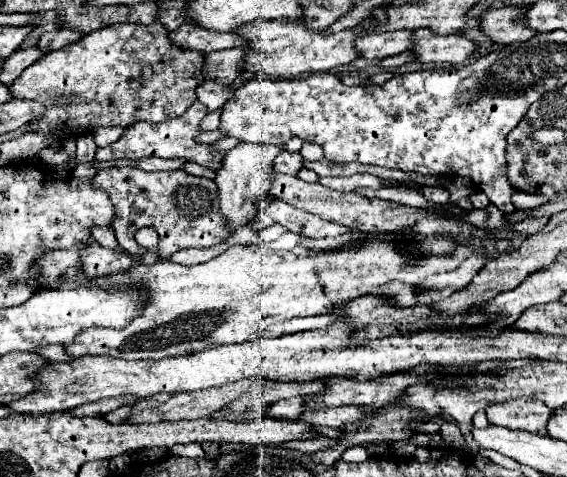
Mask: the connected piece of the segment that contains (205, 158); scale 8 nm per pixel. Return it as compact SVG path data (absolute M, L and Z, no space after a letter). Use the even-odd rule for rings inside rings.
M196 101L184 115L176 119L166 119L162 123L148 123L148 121L138 121L130 125L122 139L116 143L102 147L96 151L96 161L116 161L116 159L144 159L144 157L164 157L164 159L188 159L194 163L200 163L204 167L210 167L212 171L218 171L224 161L224 153L216 151L214 145L210 143L200 143L196 137L202 133L200 123L208 115L208 109Z

